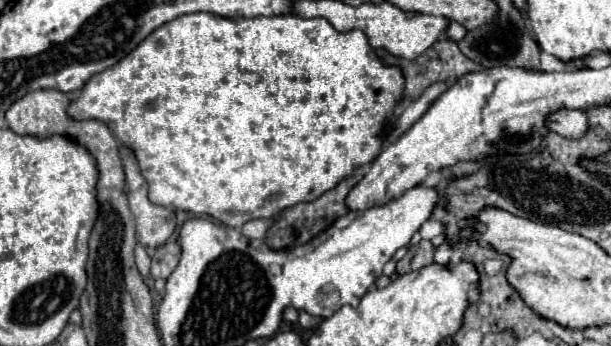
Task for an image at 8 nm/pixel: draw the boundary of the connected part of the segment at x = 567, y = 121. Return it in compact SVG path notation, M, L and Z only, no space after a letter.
M558 111L550 115L546 127L566 139L580 139L588 133L588 117L584 111Z

